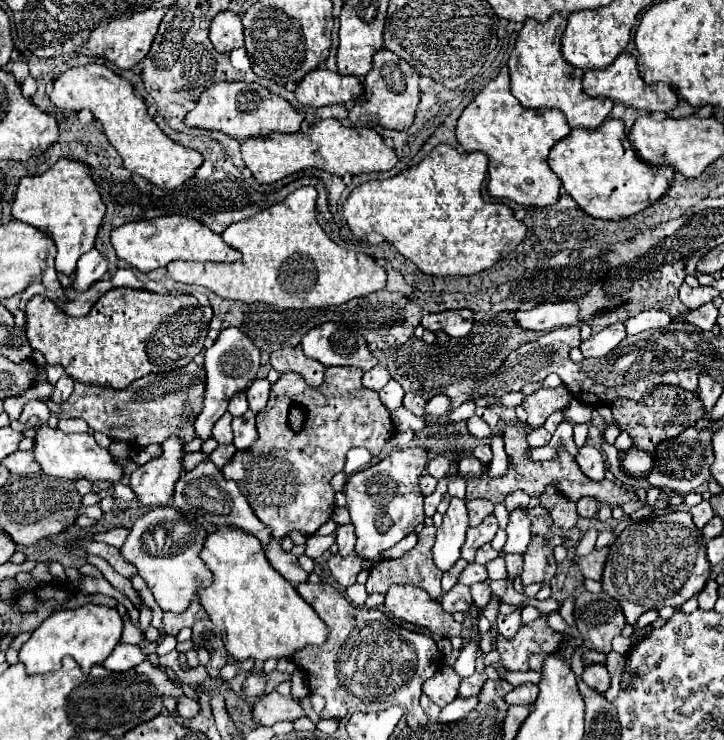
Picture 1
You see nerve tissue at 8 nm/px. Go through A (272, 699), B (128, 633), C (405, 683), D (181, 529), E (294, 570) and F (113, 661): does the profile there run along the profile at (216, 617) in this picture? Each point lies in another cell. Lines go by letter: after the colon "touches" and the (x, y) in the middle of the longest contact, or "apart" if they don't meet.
A: apart
B: apart
C: touches (320, 619)
D: touches (206, 565)
E: touches (276, 569)
F: apart

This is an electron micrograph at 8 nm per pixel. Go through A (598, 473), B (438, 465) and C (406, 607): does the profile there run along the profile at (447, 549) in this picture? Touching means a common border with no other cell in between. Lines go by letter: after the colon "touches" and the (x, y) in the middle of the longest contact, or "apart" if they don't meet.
A: apart
B: apart
C: apart

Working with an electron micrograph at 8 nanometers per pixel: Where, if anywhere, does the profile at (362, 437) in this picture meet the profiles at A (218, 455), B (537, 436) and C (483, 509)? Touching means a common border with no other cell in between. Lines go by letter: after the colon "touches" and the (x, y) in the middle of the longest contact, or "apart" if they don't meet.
A: touches (228, 461)
B: apart
C: apart

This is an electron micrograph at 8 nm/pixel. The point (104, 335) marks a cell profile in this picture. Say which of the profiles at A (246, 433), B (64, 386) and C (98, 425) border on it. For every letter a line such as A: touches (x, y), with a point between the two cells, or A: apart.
A: apart
B: touches (70, 376)
C: touches (113, 387)

